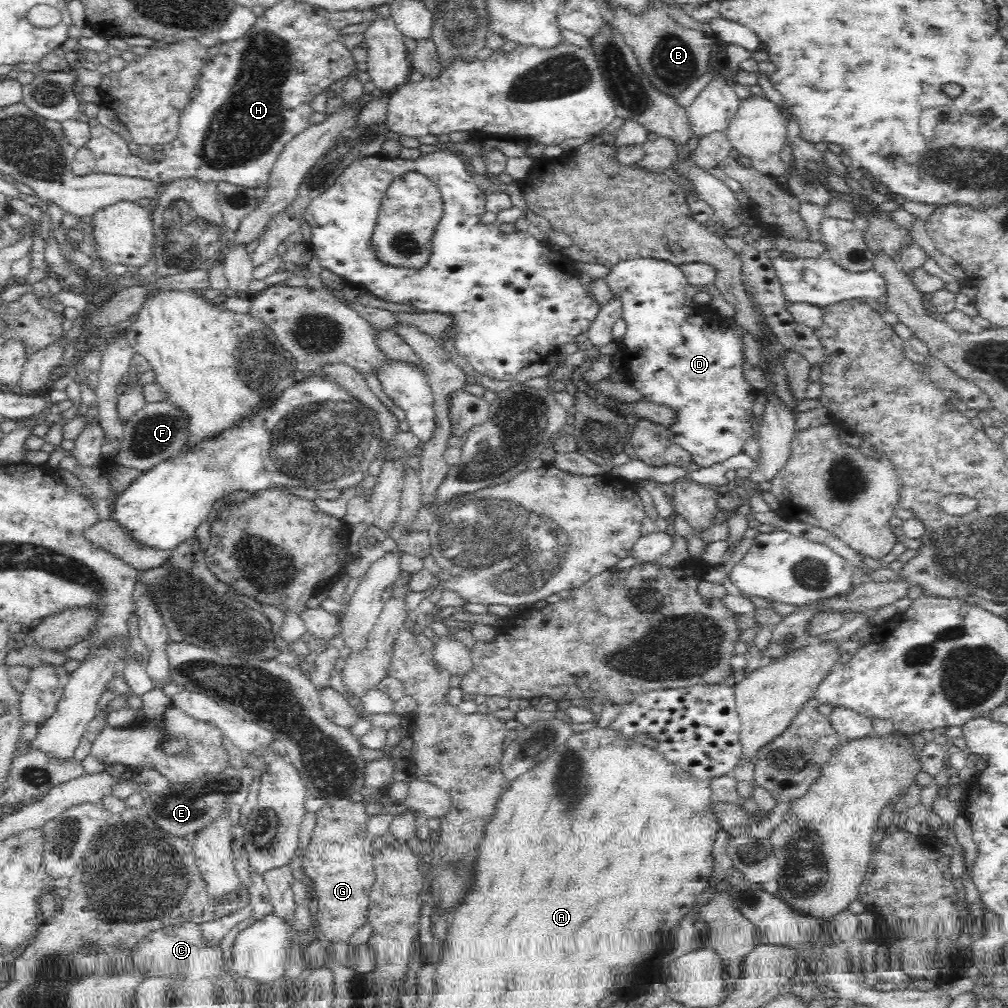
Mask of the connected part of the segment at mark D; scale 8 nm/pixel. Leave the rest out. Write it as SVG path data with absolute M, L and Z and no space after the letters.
M646 257L628 259L612 265L610 272L603 279L605 280L606 286L609 286L613 298L617 298L621 302L623 310L621 312L621 319L627 326L627 331L618 353L619 360L621 361L621 378L634 386L642 394L642 398L648 402L653 402L660 406L667 406L673 412L674 422L667 428L669 442L682 448L687 454L690 454L692 461L699 467L711 467L742 453L744 443L754 433L752 428L752 408L754 408L754 402L758 398L758 391L748 383L746 376L744 376L744 368L742 368L745 357L744 330L738 326L736 321L734 322L734 317L723 317L713 311L706 313L701 307L689 302L684 293L689 282L685 278L685 274L680 270L680 267L671 262Z

